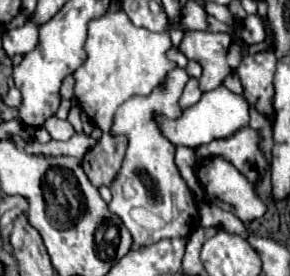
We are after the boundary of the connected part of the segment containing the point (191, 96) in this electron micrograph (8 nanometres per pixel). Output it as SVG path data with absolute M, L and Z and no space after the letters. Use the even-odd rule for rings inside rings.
M191 77L185 86L185 89L179 99L181 109L186 109L194 105L201 99L202 93L199 89L198 79Z

